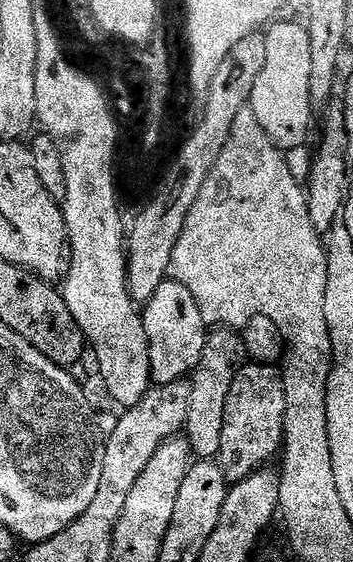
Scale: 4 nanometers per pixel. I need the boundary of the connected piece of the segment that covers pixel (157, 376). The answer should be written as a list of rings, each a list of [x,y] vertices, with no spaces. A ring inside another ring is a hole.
[[[172,277],[166,278],[165,283],[155,289],[155,297],[144,304],[141,320],[151,353],[152,382],[157,385],[174,383],[192,376],[199,365],[199,357],[203,357],[207,325],[203,321],[203,313],[199,313],[195,297],[191,297],[191,289],[187,289],[187,285],[179,285]]]

